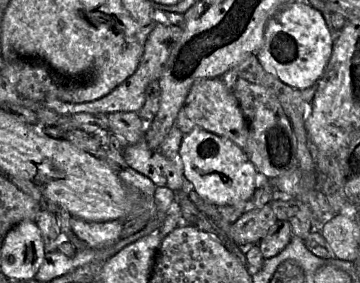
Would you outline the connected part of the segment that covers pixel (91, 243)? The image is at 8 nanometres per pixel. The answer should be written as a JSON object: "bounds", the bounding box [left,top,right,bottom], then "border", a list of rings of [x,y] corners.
{"bounds":[71,216,124,248],"border":[[[72,216],[71,230],[88,248],[96,248],[119,239],[124,221],[92,222]]]}

